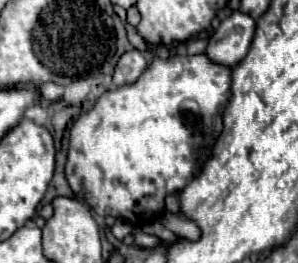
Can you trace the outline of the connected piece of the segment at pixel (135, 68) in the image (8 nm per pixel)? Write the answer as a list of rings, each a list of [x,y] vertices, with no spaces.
[[[132,49],[132,51],[128,51],[120,57],[120,61],[116,65],[116,71],[114,71],[114,83],[116,85],[134,83],[146,71],[146,67],[148,67],[148,63],[142,57],[142,53]]]

